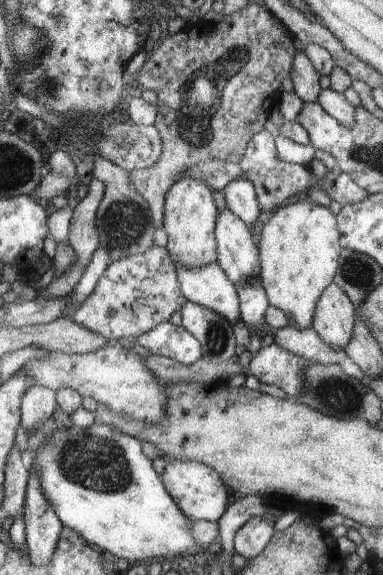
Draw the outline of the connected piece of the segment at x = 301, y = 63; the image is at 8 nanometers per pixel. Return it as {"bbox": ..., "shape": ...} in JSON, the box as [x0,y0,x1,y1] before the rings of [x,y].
{"bbox":[291,48,323,105],"shape":[[[306,48],[296,49],[294,69],[291,70],[293,89],[306,105],[313,104],[313,102],[318,102],[323,91],[321,89],[321,82],[319,82],[321,74],[319,74],[315,65],[307,56]]]}

